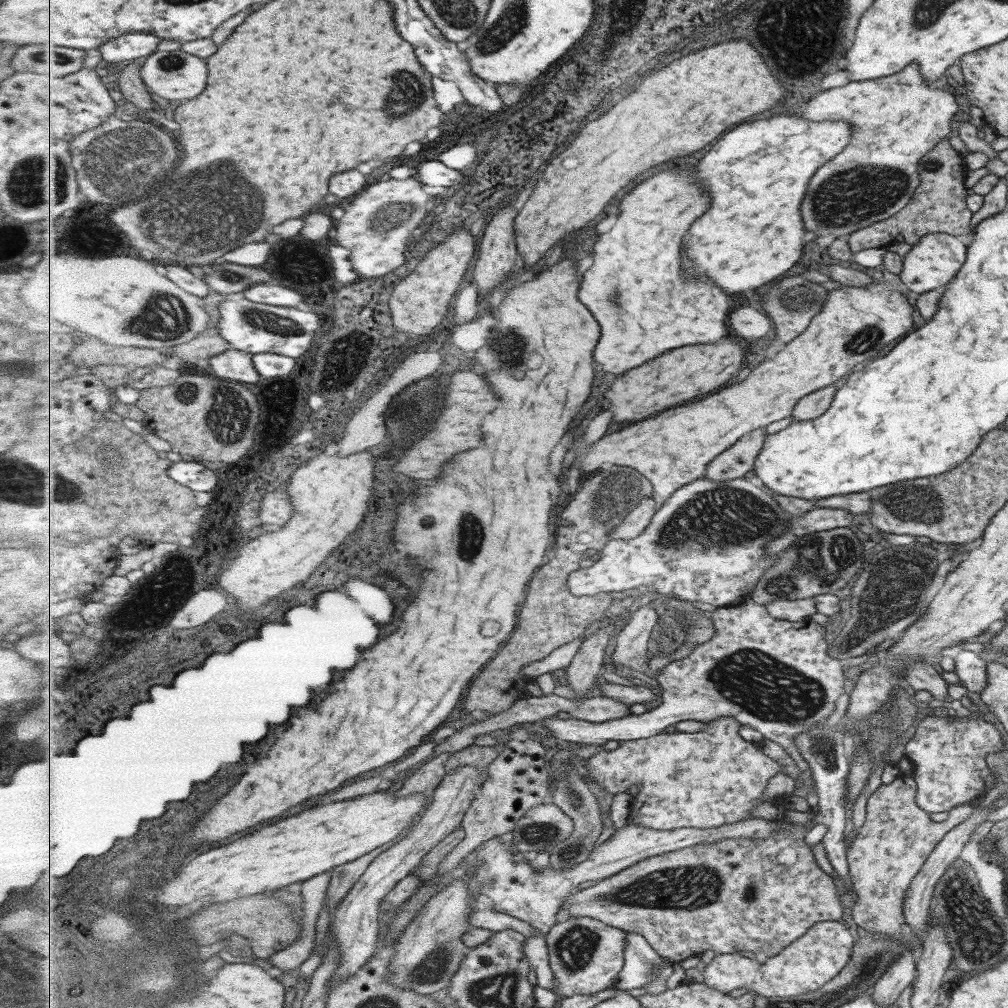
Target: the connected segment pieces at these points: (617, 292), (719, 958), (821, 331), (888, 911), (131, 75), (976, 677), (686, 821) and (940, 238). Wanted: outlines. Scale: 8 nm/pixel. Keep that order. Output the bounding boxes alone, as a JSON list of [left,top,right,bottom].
[[579,168,735,376],[704,921,853,1000],[575,281,913,510],[846,774,975,942],[117,62,156,110],[950,650,986,694],[587,715,783,831],[898,234,966,296]]

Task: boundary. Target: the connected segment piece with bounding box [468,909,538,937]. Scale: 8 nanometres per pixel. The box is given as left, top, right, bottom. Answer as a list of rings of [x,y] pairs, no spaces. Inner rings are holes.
[[[483,910],[475,911],[468,918],[471,926],[474,928],[488,928],[493,932],[502,930],[517,930],[526,937],[536,937],[538,930],[528,922],[523,922],[521,918],[515,918],[509,914],[503,914],[499,911]]]

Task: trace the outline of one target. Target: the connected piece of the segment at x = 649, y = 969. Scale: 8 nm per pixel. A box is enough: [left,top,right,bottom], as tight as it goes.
[615,931,673,989]

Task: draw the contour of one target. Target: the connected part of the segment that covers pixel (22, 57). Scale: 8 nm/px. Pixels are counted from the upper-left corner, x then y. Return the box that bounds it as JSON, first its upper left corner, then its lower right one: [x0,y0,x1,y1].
[9,43,85,77]

